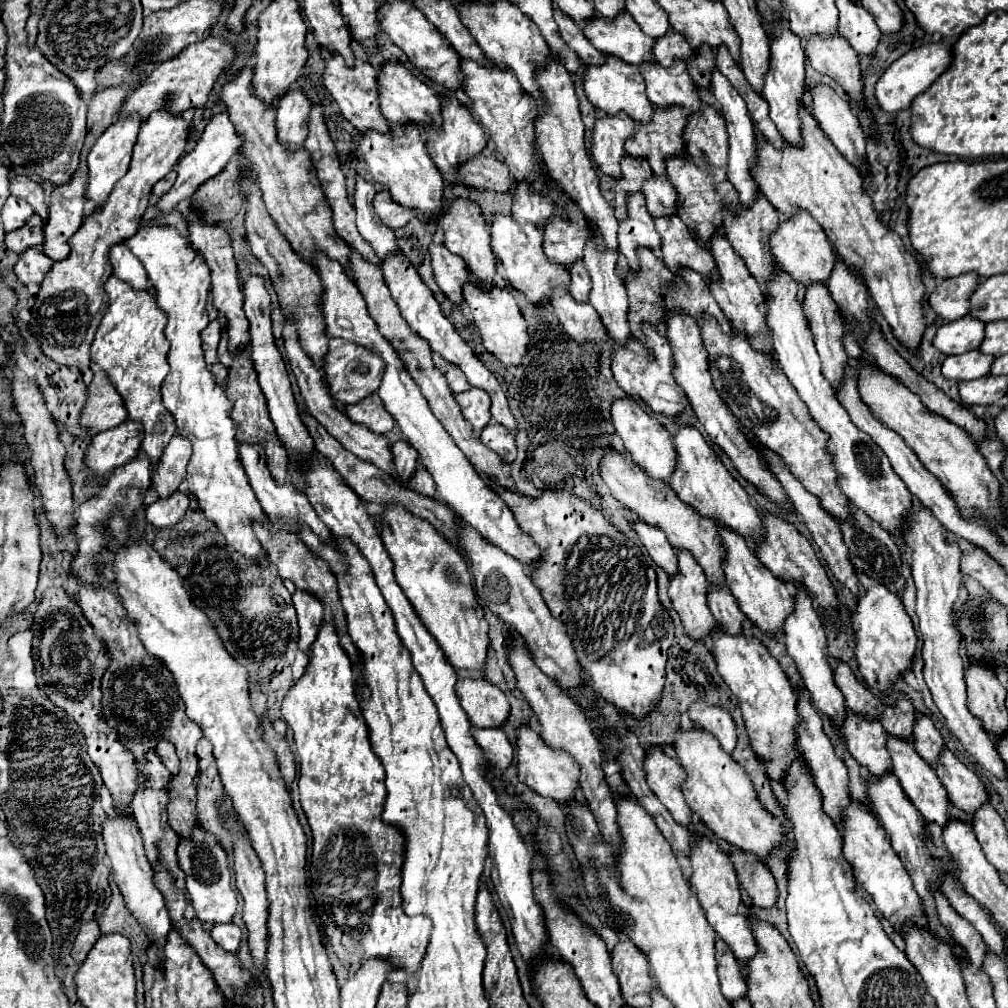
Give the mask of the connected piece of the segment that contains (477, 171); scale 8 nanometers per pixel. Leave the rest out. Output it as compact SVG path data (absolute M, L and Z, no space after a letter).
M479 155L475 161L461 165L459 173L467 185L473 185L479 189L509 193L515 185L515 179L509 173L507 165L493 155L489 155L489 157Z

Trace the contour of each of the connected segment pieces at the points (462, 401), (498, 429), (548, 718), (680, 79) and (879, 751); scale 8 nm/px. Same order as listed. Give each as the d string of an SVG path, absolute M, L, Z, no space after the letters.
M469 389L465 393L455 393L455 401L461 407L463 417L471 423L475 435L479 435L479 431L491 421L491 401L489 395L483 389Z
M489 423L483 431L481 431L481 441L493 449L503 461L513 463L517 457L517 445L515 445L515 433L511 433L509 429L505 429L499 423Z
M513 639L513 645L509 645L507 653L509 653L509 665L513 667L513 671L517 675L517 687L525 695L525 699L531 703L531 707L543 727L543 733L541 733L543 741L549 743L553 749L567 751L579 765L579 769L581 769L579 781L581 781L581 789L587 799L587 805L599 825L601 837L613 847L615 857L617 857L621 853L621 833L619 833L619 825L617 825L617 807L613 801L613 791L607 785L603 769L601 769L599 739L593 735L589 721L585 721L581 707L569 695L565 695L555 681L549 681L549 677L545 673L541 673L541 669L537 669L533 657L529 655L527 647L519 639Z
M675 61L673 67L663 69L657 63L641 67L641 73L647 83L647 97L657 109L667 109L679 105L693 113L701 103L695 83L691 83L691 75L687 73L685 61Z
M847 711L847 719L841 725L849 753L871 775L881 777L891 773L891 761L887 751L887 733L879 721L865 721L859 715Z

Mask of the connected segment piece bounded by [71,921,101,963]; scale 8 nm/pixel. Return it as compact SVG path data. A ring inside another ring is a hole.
M89 921L89 923L81 925L81 931L79 931L75 945L73 945L73 951L71 951L73 959L77 963L83 963L85 957L89 955L89 949L93 949L93 945L97 943L99 937L101 937L101 931L99 931L97 921Z

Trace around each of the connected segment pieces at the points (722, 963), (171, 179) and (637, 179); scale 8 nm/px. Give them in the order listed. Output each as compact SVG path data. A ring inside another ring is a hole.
M721 939L715 941L715 949L717 949L717 955L715 955L717 975L719 975L719 983L721 983L721 991L723 991L725 999L733 1001L737 997L743 997L747 993L747 983L741 977L741 969L737 965L733 951Z
M171 171L167 177L163 177L155 187L153 187L153 195L155 197L161 197L161 195L165 195L171 187L173 187L173 183L175 183L175 177L177 177L177 173L175 171Z
M623 157L621 161L623 177L617 179L615 187L615 217L617 221L623 221L627 217L627 197L629 193L641 191L641 185L653 175L649 169L649 163L645 159L635 159L635 157Z

